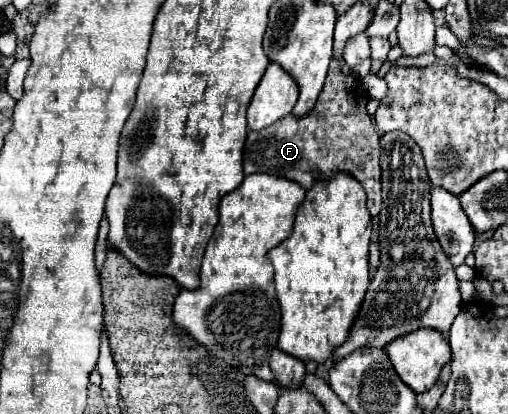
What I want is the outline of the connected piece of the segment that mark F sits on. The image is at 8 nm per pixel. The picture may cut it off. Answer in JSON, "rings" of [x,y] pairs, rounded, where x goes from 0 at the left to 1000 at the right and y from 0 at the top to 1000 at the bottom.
{"rings":[[[652,150],[640,208],[612,275],[577,285],[565,275],[522,314],[486,324],[478,362],[478,415],[490,420],[541,420],[589,440],[596,454],[620,435],[648,430],[659,411],[679,411],[715,440],[722,459],[722,502],[734,522],[750,507],[750,406],[746,406],[746,324],[734,285],[722,275],[719,251],[726,232],[711,193],[679,184],[663,150]]]}

